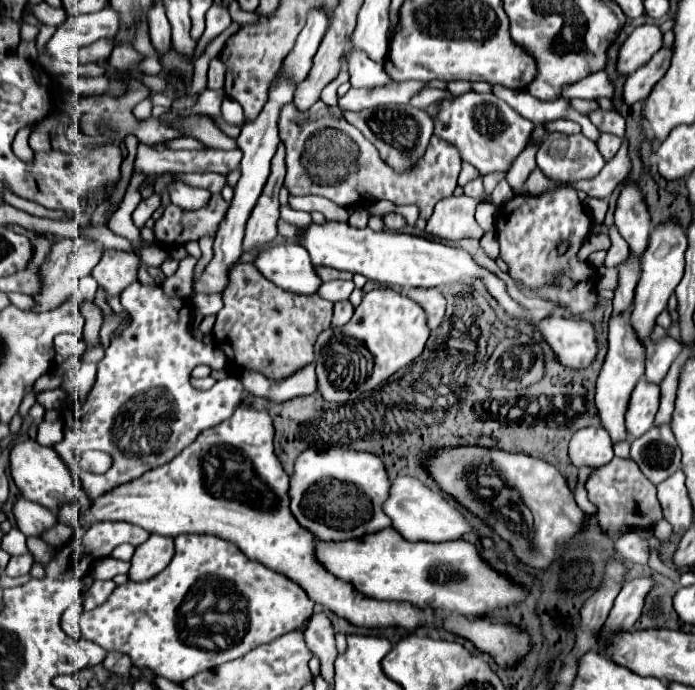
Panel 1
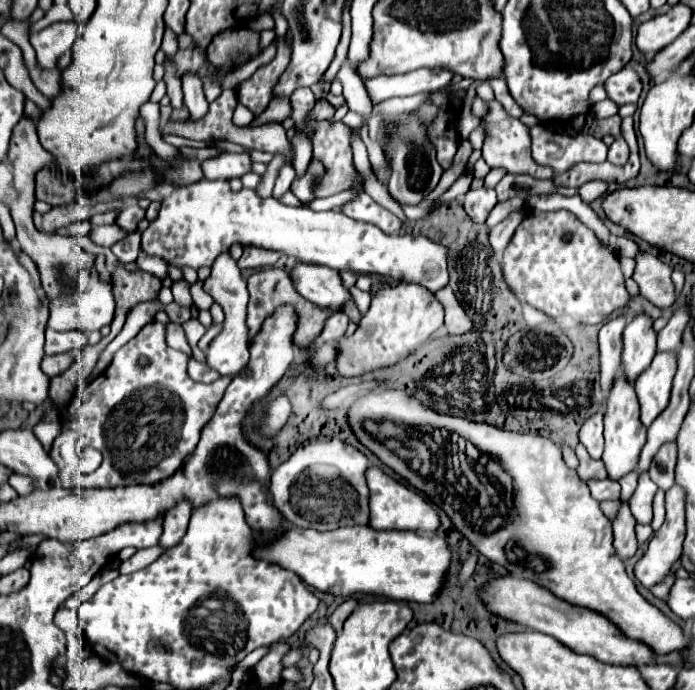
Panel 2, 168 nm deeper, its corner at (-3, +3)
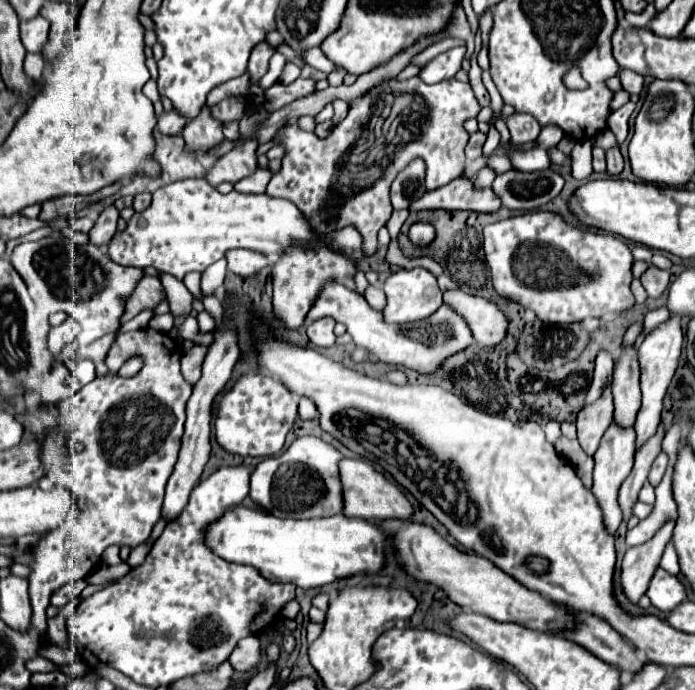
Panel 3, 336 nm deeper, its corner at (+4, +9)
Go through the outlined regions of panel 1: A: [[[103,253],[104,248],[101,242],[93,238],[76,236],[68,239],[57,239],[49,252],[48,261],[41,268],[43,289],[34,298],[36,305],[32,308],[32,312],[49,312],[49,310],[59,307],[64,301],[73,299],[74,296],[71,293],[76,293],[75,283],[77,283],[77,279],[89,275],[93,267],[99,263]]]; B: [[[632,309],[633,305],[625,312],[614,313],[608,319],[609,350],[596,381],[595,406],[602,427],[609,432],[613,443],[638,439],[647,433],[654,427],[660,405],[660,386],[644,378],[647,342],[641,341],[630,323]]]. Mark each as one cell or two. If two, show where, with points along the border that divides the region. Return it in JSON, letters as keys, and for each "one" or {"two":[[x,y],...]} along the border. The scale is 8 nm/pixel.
{"A":"one","B":{"two":[[643,378],[633,387],[626,406],[624,427],[628,439]]}}

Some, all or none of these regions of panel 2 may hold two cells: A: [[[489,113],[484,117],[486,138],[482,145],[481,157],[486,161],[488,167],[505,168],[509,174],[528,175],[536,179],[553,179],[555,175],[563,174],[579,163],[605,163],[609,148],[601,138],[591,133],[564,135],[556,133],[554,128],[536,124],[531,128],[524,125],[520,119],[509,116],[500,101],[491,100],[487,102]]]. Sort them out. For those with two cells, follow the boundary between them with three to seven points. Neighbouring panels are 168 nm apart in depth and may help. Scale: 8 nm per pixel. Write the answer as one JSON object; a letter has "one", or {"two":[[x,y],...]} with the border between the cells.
{"A":{"two":[[529,128],[531,157],[537,163],[549,166],[555,174]]}}

